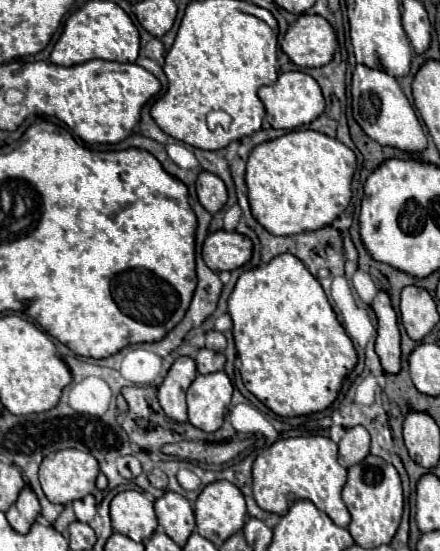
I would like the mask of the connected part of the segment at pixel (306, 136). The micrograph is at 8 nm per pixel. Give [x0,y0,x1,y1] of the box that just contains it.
[247,130,357,236]

